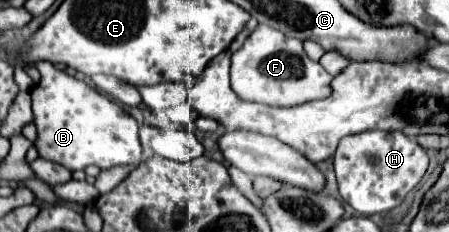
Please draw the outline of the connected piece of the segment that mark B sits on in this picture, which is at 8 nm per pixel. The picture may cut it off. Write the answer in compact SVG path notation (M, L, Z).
M39 61L37 69L41 73L41 81L31 89L33 97L33 113L35 113L35 125L39 131L39 139L35 147L39 149L39 157L51 159L69 171L85 169L87 165L97 165L101 169L113 169L113 167L139 167L143 163L143 145L139 139L139 123L125 113L117 103L109 101L105 95L97 93L83 81L69 77L67 73L55 69L49 61Z

